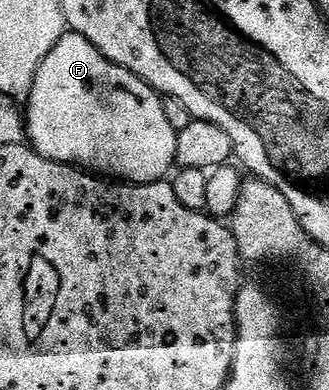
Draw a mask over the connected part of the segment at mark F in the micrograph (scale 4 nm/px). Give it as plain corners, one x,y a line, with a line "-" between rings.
67,32
37,68
33,88
25,99
25,134
40,156
54,162
66,162
123,184
158,182
166,179
172,173
171,166
176,165
179,139
169,124
163,101
158,90
110,62
85,36

